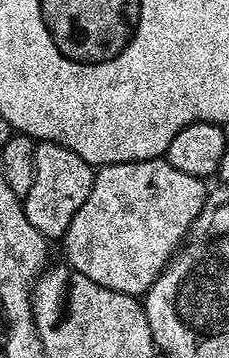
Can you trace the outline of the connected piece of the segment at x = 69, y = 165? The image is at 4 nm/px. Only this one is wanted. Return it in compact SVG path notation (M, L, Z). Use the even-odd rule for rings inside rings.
M38 143L34 164L36 181L32 181L32 189L28 189L24 197L26 216L45 239L61 240L68 225L72 225L72 217L76 217L76 209L80 209L80 205L88 201L88 193L92 193L95 168L86 163L84 157L76 157L72 149L55 143Z

